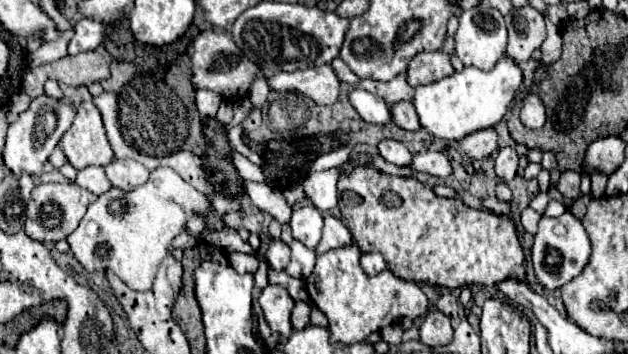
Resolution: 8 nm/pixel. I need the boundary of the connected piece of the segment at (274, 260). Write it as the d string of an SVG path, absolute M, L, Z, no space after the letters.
M272 241L270 247L266 249L266 253L256 251L254 253L258 259L264 257L264 263L274 269L274 271L282 271L286 269L286 265L290 263L290 247L284 241Z

